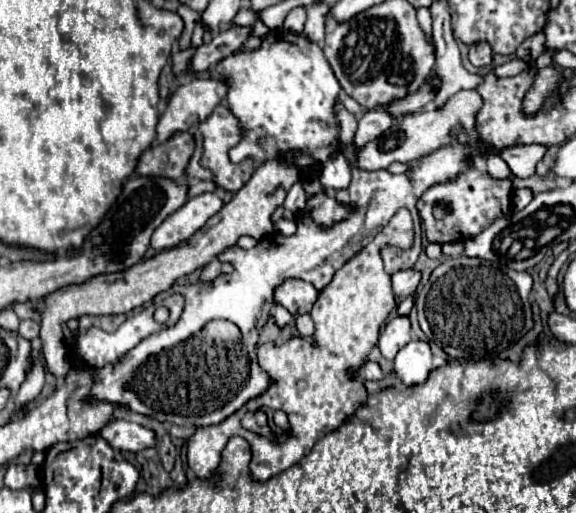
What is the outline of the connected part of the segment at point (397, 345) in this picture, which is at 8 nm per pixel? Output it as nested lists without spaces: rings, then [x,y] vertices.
[[[394,317],[386,323],[384,331],[380,333],[378,347],[386,359],[394,359],[396,353],[410,341],[410,321],[408,317]]]

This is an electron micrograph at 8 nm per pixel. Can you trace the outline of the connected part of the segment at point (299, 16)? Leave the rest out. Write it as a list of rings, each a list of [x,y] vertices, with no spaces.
[[[296,7],[288,13],[286,21],[284,21],[284,31],[292,31],[292,33],[302,33],[304,29],[304,21],[306,21],[306,11],[304,7]]]

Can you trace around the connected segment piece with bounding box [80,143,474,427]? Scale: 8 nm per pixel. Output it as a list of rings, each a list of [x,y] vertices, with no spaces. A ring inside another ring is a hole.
[[[450,143],[446,147],[440,147],[438,151],[432,151],[430,155],[424,155],[414,165],[410,165],[408,173],[402,175],[392,175],[386,169],[362,171],[360,167],[352,167],[349,187],[334,193],[334,199],[342,199],[342,203],[354,203],[350,219],[342,219],[342,223],[334,223],[330,231],[322,231],[322,227],[314,227],[314,219],[310,219],[310,215],[302,213],[300,217],[296,217],[298,229],[290,237],[272,233],[260,239],[258,245],[252,249],[240,249],[238,245],[228,247],[224,253],[218,255],[218,259],[230,261],[234,265],[234,273],[220,275],[212,283],[194,283],[184,287],[172,285],[170,291],[176,291],[186,299],[178,323],[142,339],[112,367],[110,365],[100,369],[80,367],[82,371],[94,371],[94,385],[90,389],[90,399],[106,399],[106,403],[122,403],[122,407],[126,407],[130,413],[140,413],[170,425],[176,423],[176,425],[204,427],[220,423],[222,419],[238,411],[246,401],[262,395],[270,385],[268,373],[264,373],[256,363],[256,341],[262,325],[266,323],[268,311],[274,307],[272,301],[274,287],[278,287],[284,279],[296,277],[312,283],[318,291],[322,291],[330,283],[332,275],[348,259],[360,252],[366,243],[373,239],[374,233],[380,227],[384,227],[390,221],[390,217],[402,207],[410,209],[416,227],[422,229],[421,219],[416,213],[414,203],[432,185],[450,183],[464,169],[468,169],[470,163],[466,163],[466,155],[470,155],[470,161],[474,159],[468,143]],[[212,319],[226,319],[232,321],[236,327],[220,325],[222,321],[216,321],[216,325],[212,325],[208,323]],[[144,363],[146,363],[146,383],[136,385],[132,373]]]

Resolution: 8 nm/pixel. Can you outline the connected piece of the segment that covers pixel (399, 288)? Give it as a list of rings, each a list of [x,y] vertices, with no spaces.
[[[406,269],[406,271],[398,271],[392,275],[392,291],[396,297],[406,297],[412,295],[418,287],[422,279],[422,273],[416,269]]]

